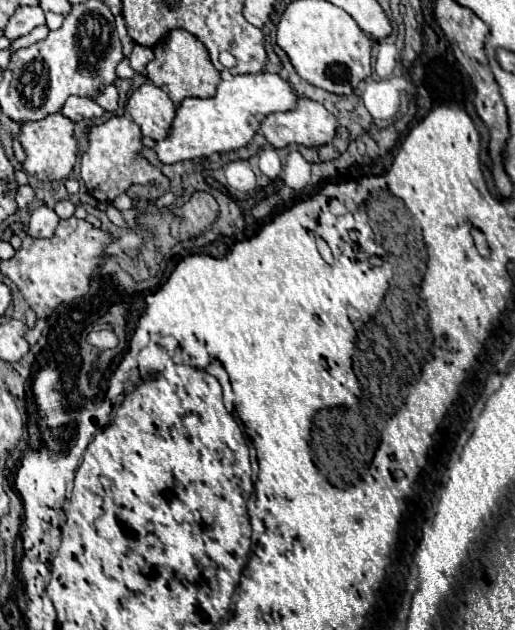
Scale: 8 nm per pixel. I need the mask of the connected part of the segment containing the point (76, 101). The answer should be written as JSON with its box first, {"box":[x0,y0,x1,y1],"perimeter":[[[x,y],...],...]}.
{"box":[61,96,105,122],"perimeter":[[[71,96],[63,110],[61,110],[69,120],[79,122],[79,120],[91,120],[91,118],[101,118],[105,114],[105,108],[101,108],[97,102],[89,100],[89,98],[79,98],[79,96]]]}

